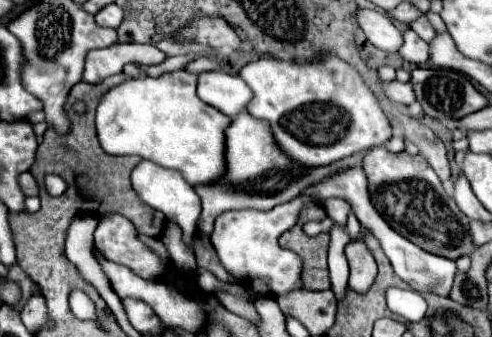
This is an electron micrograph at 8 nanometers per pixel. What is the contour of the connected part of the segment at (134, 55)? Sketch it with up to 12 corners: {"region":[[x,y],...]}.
{"region":[[115,43],[91,49],[83,81],[99,83],[135,61],[157,65],[165,55],[153,45]]}

